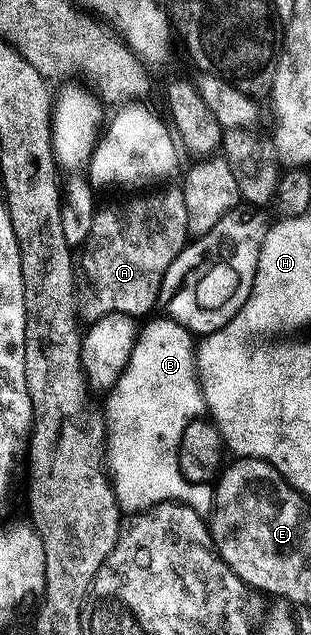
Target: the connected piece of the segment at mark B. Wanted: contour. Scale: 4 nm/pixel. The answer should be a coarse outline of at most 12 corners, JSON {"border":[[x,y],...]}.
{"border":[[138,327],[106,395],[107,469],[134,516],[162,502],[210,515],[181,476],[181,432],[207,405],[196,339]]}

